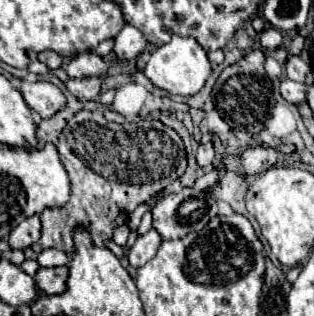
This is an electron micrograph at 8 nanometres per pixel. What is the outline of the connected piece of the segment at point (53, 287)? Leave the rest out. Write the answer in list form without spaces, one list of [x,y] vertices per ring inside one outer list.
[[[41,267],[35,275],[37,287],[47,295],[59,295],[63,289],[67,289],[67,267]]]

